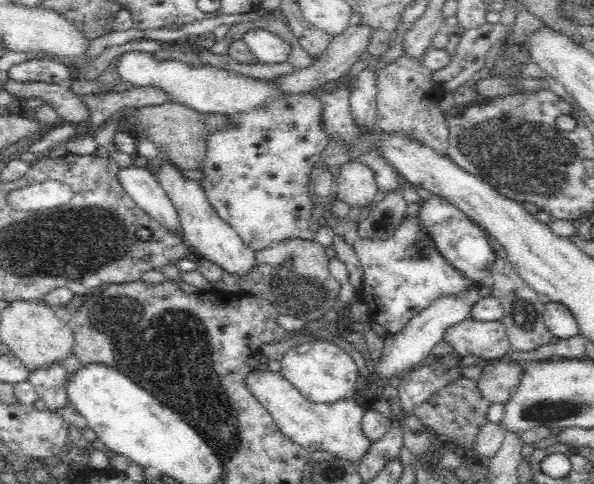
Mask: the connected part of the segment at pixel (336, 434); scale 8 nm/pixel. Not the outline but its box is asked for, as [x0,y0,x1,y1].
[244,369,372,465]

